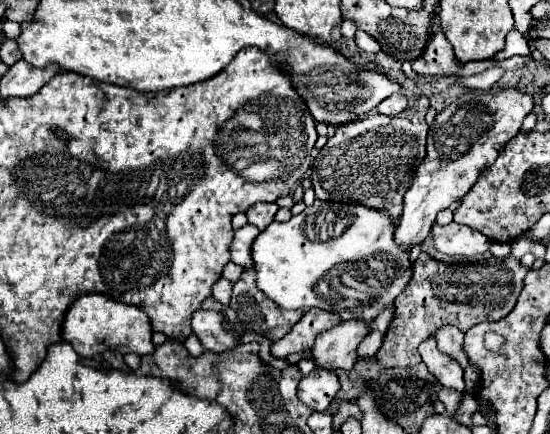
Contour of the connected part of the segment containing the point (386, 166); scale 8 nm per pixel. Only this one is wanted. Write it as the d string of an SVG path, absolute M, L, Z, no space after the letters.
M419 96L411 112L401 112L391 118L371 112L363 120L339 126L315 160L311 172L315 196L327 202L333 200L363 204L373 210L389 210L393 224L397 224L403 210L403 196L415 178L417 166L425 158L425 138L429 130L425 122L427 110L429 100Z

